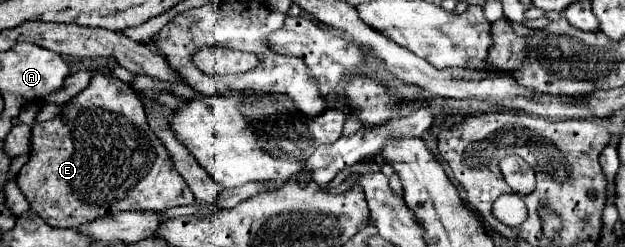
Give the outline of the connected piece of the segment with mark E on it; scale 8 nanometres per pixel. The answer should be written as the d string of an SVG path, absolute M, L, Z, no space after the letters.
M98 71L92 75L90 85L68 101L54 119L32 127L30 159L20 169L18 187L30 203L30 211L38 213L50 227L80 227L120 211L164 211L196 201L176 171L170 153L152 133L134 89L114 75Z

